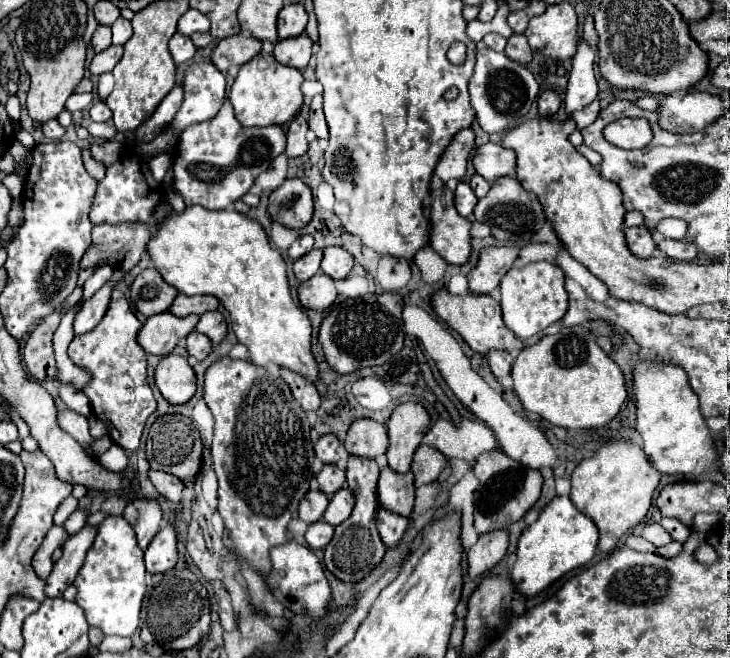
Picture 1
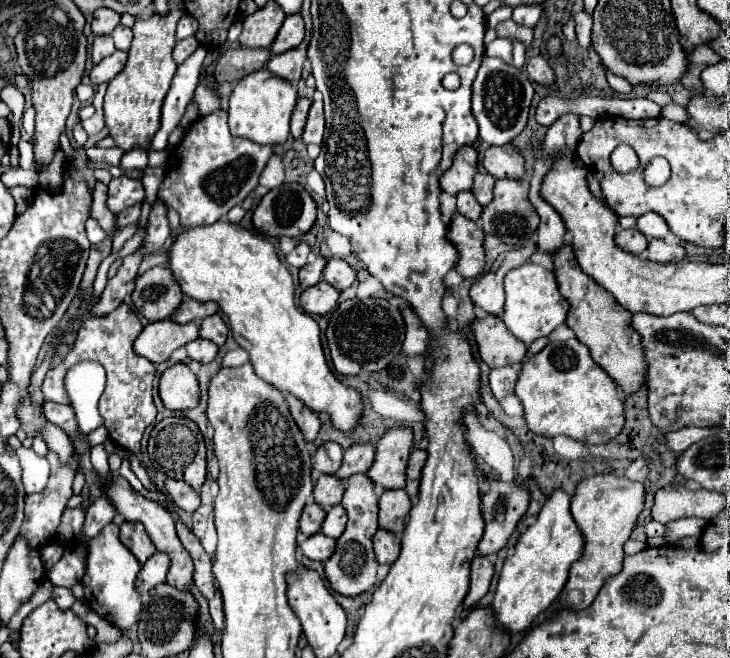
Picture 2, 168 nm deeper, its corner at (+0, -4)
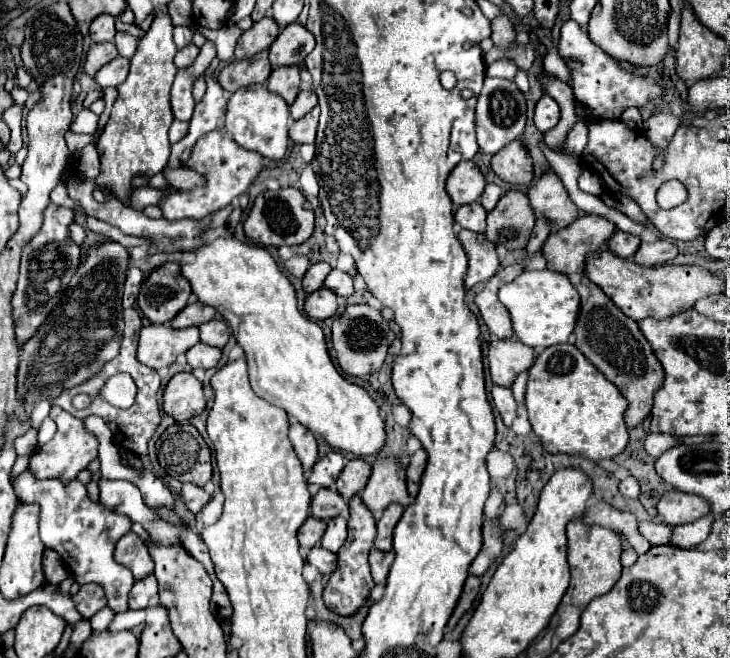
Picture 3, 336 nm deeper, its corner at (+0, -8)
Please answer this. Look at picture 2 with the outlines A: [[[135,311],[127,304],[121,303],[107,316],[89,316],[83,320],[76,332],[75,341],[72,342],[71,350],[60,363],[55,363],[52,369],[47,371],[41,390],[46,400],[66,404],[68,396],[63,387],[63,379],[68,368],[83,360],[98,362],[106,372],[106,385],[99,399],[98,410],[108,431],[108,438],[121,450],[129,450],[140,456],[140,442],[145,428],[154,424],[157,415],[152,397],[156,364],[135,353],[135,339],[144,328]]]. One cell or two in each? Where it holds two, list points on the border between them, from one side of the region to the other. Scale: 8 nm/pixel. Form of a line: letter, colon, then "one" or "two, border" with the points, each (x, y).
A: one

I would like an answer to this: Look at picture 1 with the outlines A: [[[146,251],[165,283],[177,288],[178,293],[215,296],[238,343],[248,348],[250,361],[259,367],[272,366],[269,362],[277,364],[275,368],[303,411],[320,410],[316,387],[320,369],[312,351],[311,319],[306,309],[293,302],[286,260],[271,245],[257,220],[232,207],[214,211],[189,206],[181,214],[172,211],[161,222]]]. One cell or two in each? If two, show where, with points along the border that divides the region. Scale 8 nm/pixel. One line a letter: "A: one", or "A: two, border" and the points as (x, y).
A: two, border (278, 369), (286, 367), (315, 384)

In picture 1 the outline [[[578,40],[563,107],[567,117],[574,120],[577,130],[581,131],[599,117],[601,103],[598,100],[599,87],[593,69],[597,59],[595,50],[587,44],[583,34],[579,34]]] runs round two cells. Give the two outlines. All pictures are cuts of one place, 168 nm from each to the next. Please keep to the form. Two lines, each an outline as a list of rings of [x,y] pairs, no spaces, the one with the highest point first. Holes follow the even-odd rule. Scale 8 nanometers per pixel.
[[[579,34],[577,50],[572,58],[571,73],[563,99],[563,107],[569,119],[574,112],[583,110],[598,99],[599,87],[594,73],[597,56],[593,46],[587,44],[583,34]]]
[[[598,99],[594,100],[589,106],[585,106],[583,110],[574,112],[571,119],[577,124],[577,130],[583,130],[587,126],[590,126],[599,117],[601,103]]]

